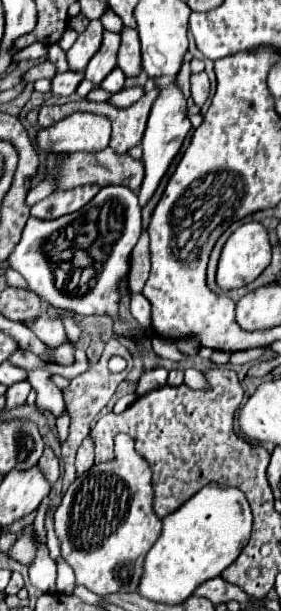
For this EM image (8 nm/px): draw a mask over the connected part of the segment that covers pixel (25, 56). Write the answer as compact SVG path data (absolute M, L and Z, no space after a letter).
M36 42L36 44L32 44L32 46L28 46L28 48L20 50L20 52L16 52L16 60L18 60L18 62L20 62L20 60L36 60L36 58L44 56L46 52L48 52L48 46Z

